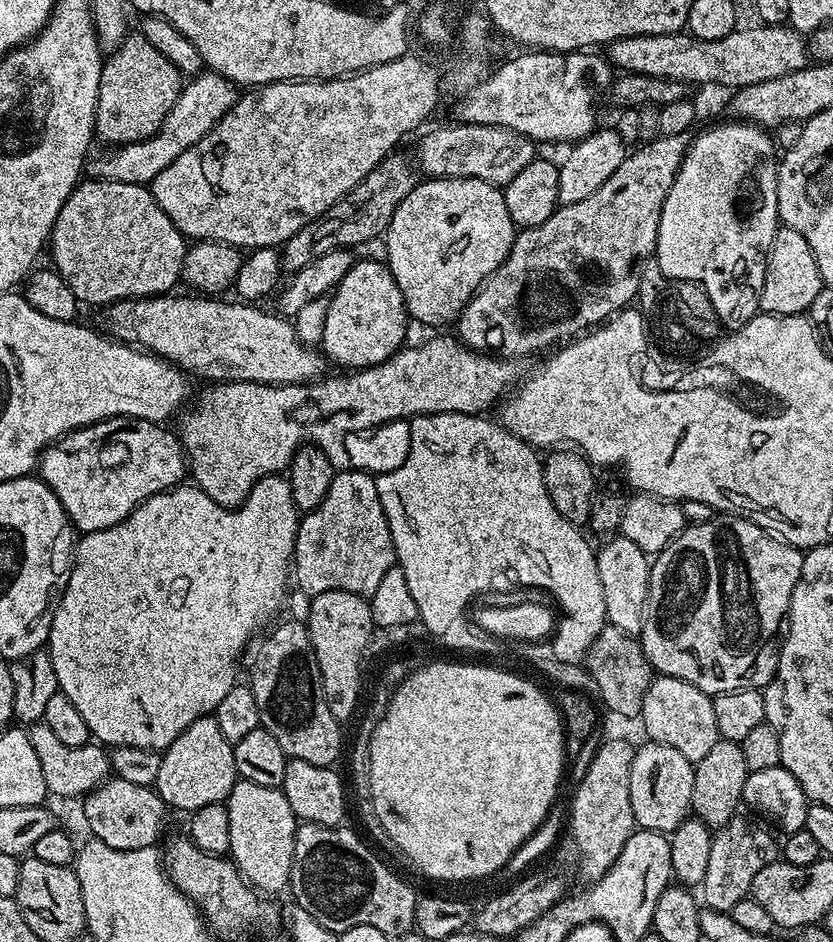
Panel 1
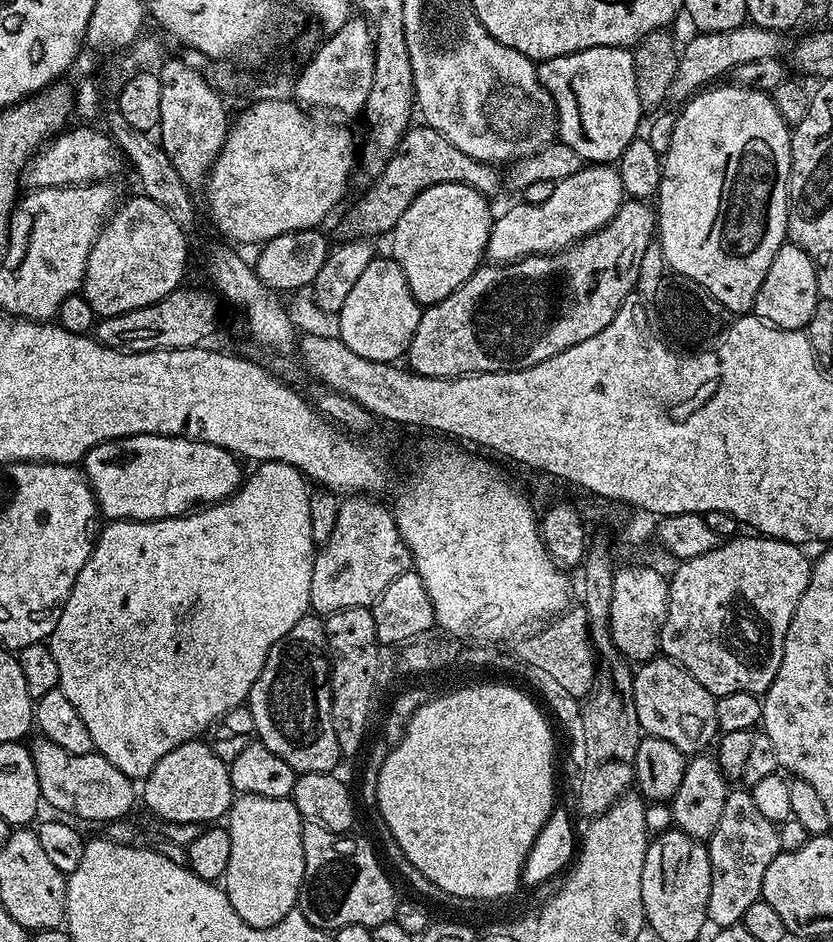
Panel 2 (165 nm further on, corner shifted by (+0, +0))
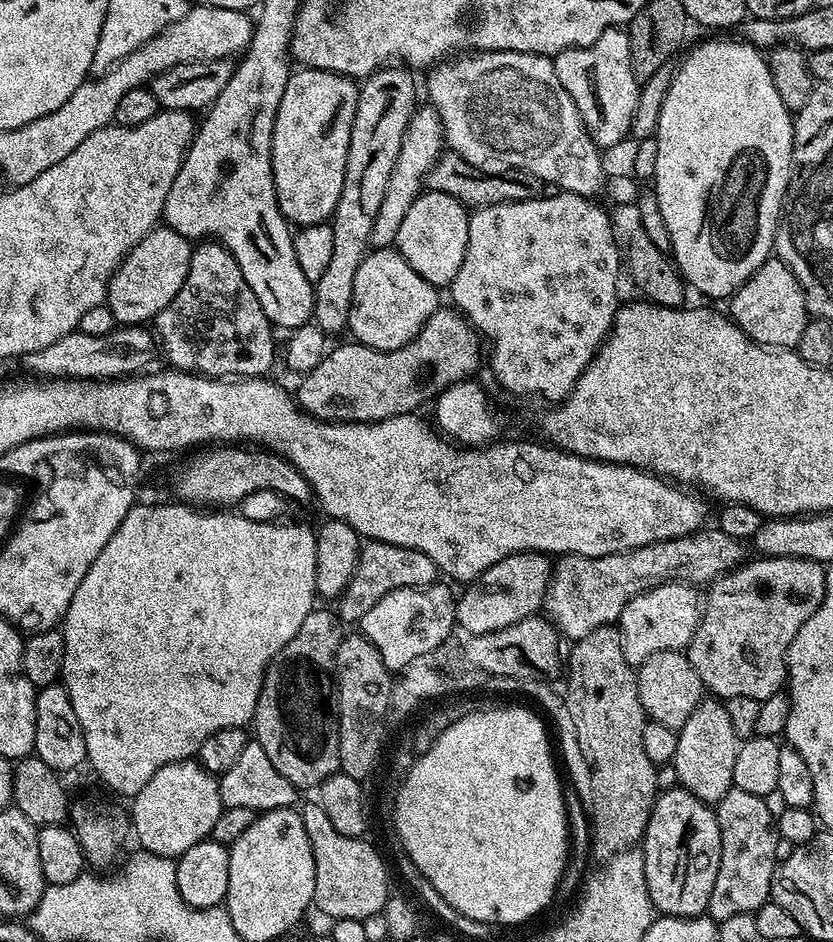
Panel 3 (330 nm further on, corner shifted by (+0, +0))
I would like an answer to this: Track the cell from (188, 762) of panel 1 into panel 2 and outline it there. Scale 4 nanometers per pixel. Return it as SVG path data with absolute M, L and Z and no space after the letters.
M200 738L170 750L170 754L166 754L166 758L162 758L162 762L158 762L158 766L154 766L154 770L150 770L150 774L143 781L142 787L144 787L142 800L144 796L145 806L154 815L161 816L161 821L169 824L198 822L205 826L211 825L213 822L219 821L216 820L219 816L220 819L227 817L228 809L232 807L234 799L228 764L222 758L218 758L218 754L214 754L214 750L210 750L208 743Z

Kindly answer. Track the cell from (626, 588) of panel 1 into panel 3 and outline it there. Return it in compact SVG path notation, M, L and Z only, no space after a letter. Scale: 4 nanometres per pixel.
M663 584L635 596L618 621L626 662L639 666L654 654L687 649L702 615L702 596L696 592L699 591L690 584Z

